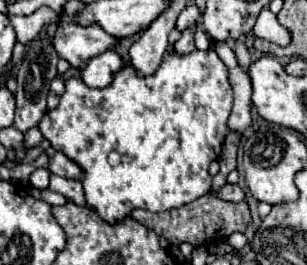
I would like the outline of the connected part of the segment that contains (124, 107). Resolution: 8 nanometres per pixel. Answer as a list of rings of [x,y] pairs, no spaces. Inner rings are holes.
[[[169,49],[157,73],[149,77],[137,77],[131,65],[125,65],[105,89],[89,89],[81,79],[69,79],[65,87],[59,107],[43,115],[39,129],[55,151],[63,151],[81,165],[85,171],[83,191],[87,207],[103,221],[115,225],[115,221],[123,221],[133,209],[167,211],[183,207],[211,191],[209,163],[221,153],[225,135],[229,133],[227,119],[233,107],[229,71],[213,49],[195,49],[189,55],[175,55],[173,49]],[[113,151],[121,157],[119,165],[109,165],[107,161]]]

